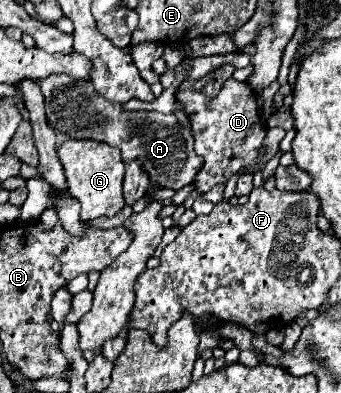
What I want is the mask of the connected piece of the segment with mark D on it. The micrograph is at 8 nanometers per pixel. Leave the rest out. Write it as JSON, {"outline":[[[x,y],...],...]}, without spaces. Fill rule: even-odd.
{"outline":[[[228,78],[216,98],[208,98],[192,86],[184,86],[184,90],[176,94],[176,102],[184,108],[194,134],[194,148],[204,158],[204,168],[200,168],[194,178],[196,192],[206,194],[216,184],[226,184],[234,174],[244,172],[248,166],[258,166],[258,158],[264,156],[266,126],[260,118],[256,94],[246,82]]]}

